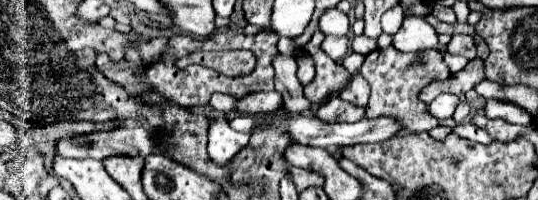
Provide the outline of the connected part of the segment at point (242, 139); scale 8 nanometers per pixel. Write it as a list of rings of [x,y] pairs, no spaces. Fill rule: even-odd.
[[[227,117],[211,119],[207,133],[209,133],[209,155],[219,165],[225,165],[239,149],[243,149],[249,143],[249,135],[233,131]]]

